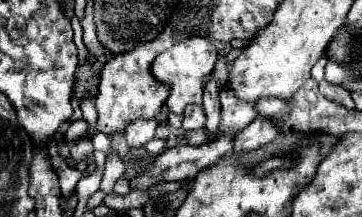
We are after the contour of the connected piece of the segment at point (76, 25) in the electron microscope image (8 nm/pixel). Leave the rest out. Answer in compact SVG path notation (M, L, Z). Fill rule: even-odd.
M74 17L72 19L72 29L74 29L74 43L76 43L76 47L78 47L78 57L80 57L80 63L84 61L84 57L86 57L86 47L84 47L84 43L82 43L82 25L80 25L80 21Z

